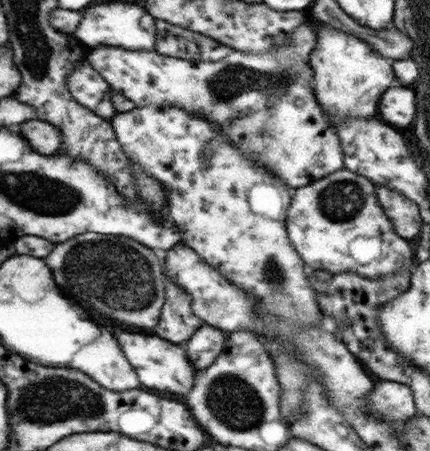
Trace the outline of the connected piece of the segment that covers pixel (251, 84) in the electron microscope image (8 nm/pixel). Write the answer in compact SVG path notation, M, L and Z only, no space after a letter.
M306 24L289 32L289 43L283 47L272 47L260 54L233 50L218 62L169 57L155 49L124 50L98 45L91 48L87 63L109 83L111 90L132 100L136 108L150 104L182 106L208 118L217 130L222 130L221 134L240 143L253 162L265 166L294 190L344 166L340 139L313 95L309 54L317 44L317 33Z

